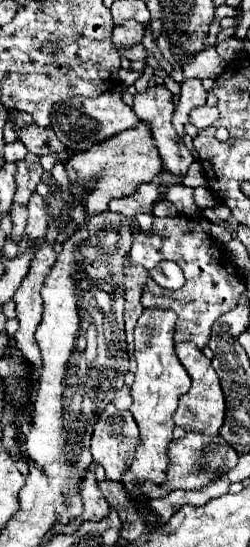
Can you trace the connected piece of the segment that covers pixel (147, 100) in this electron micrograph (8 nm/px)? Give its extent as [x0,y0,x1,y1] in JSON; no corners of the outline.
[132,85,194,177]

